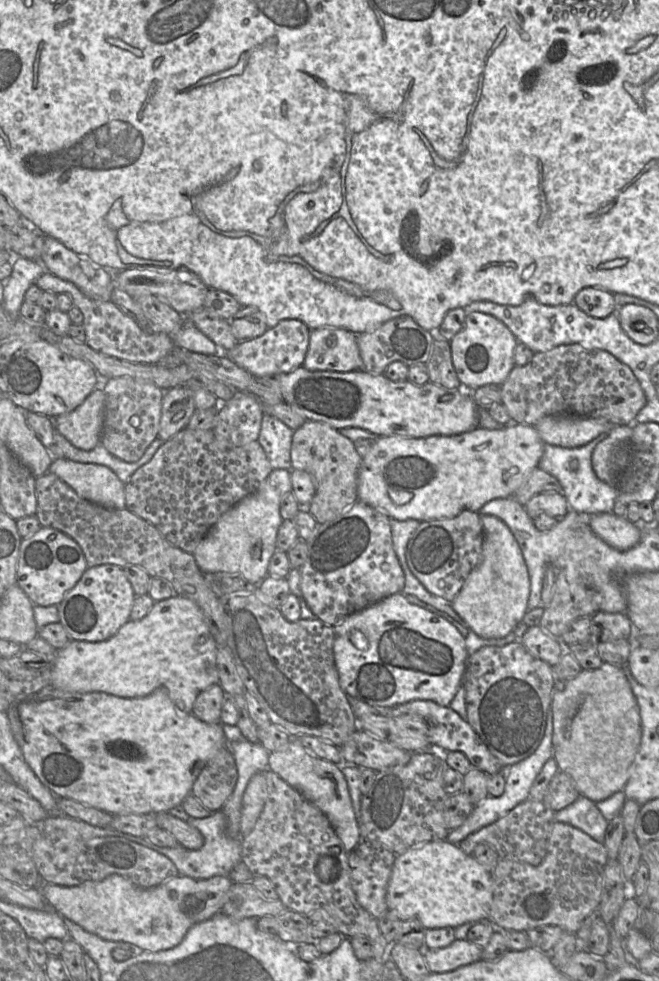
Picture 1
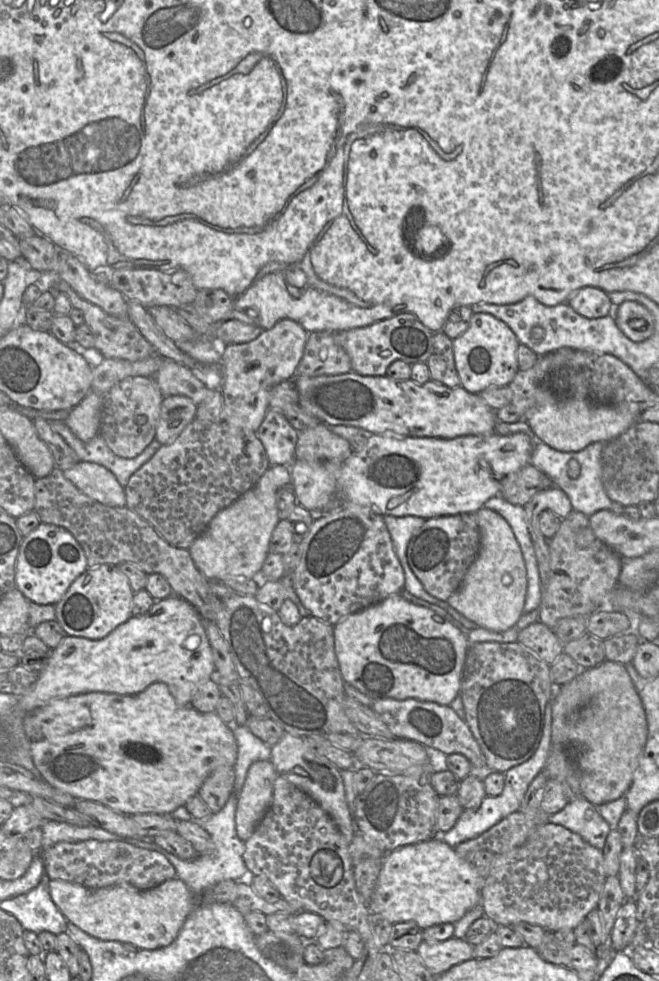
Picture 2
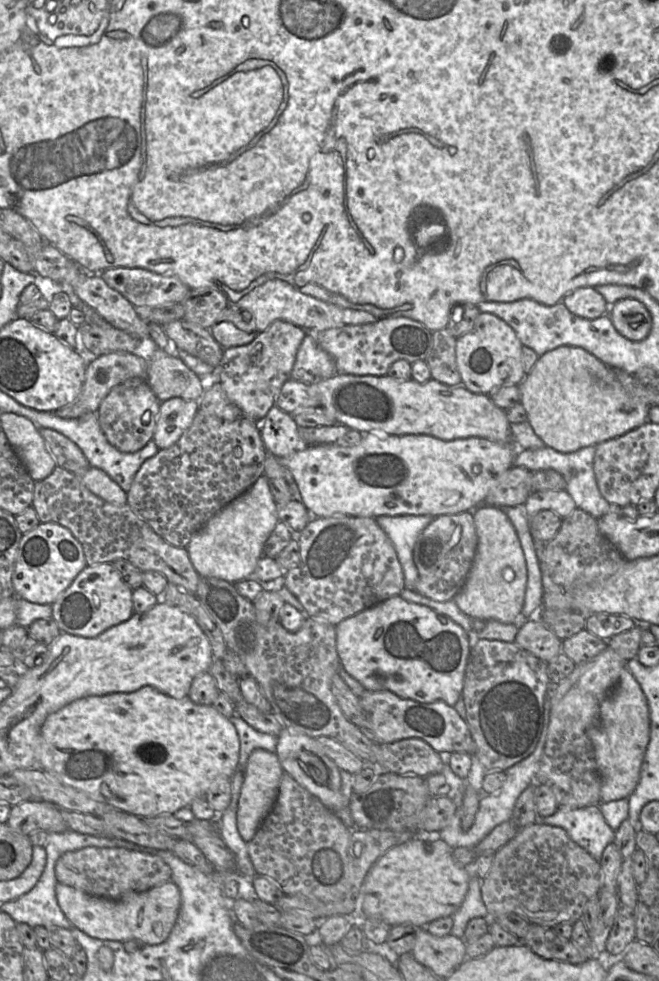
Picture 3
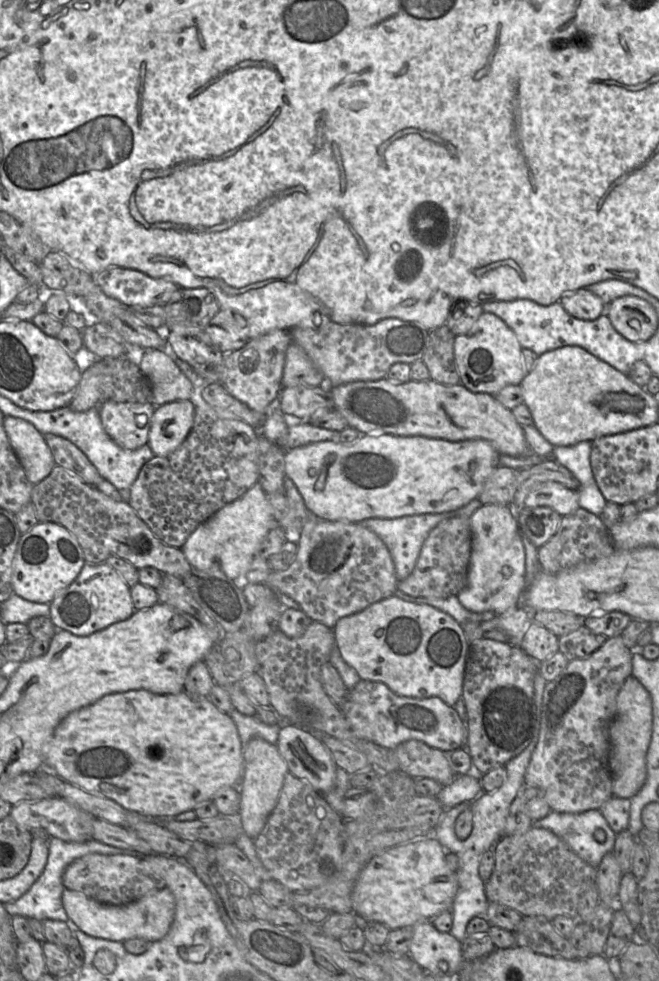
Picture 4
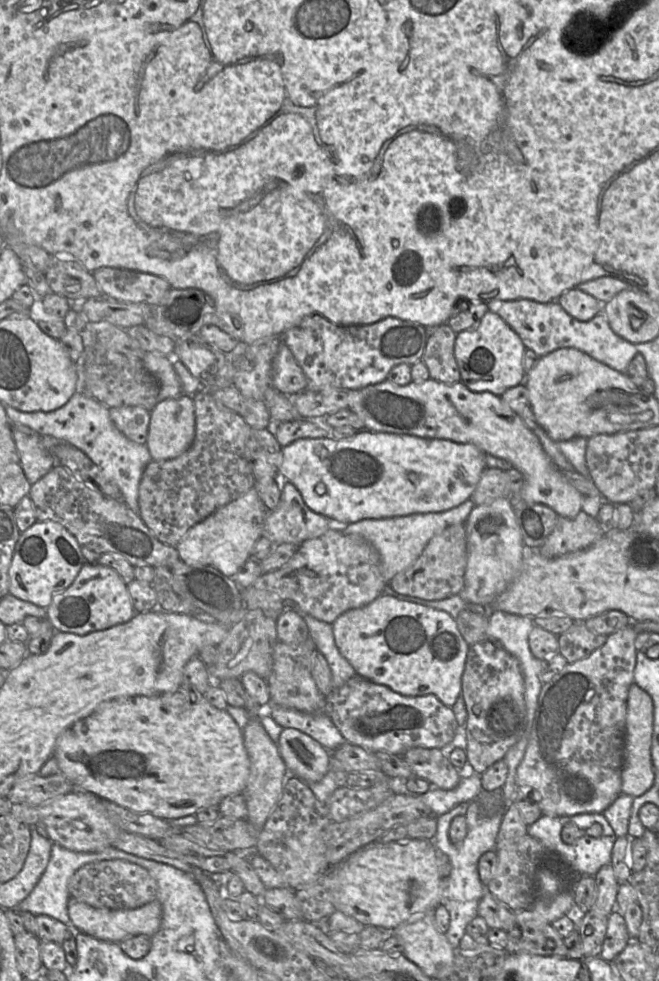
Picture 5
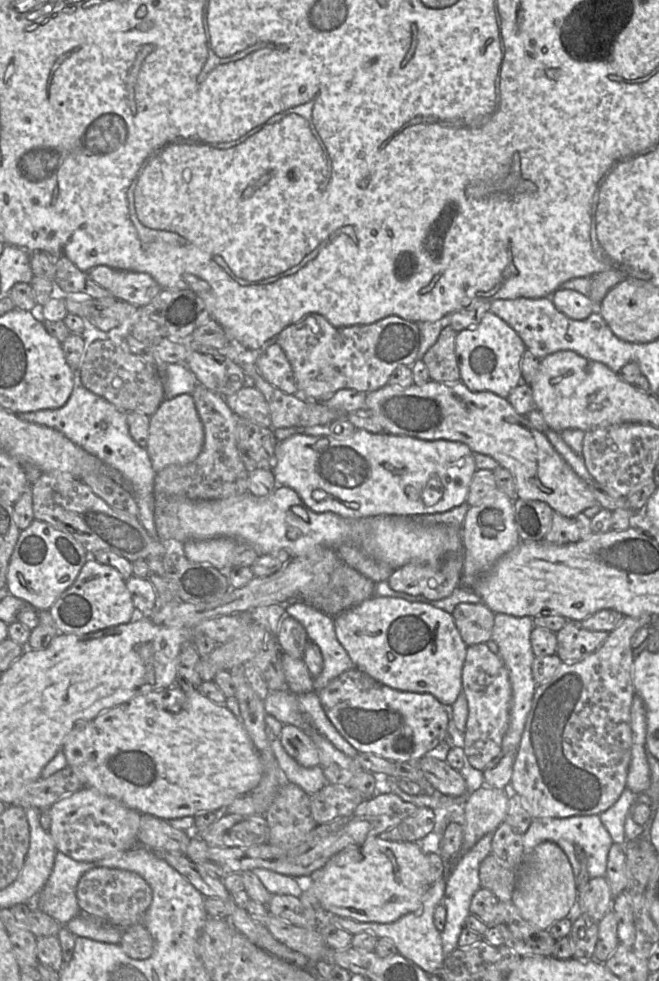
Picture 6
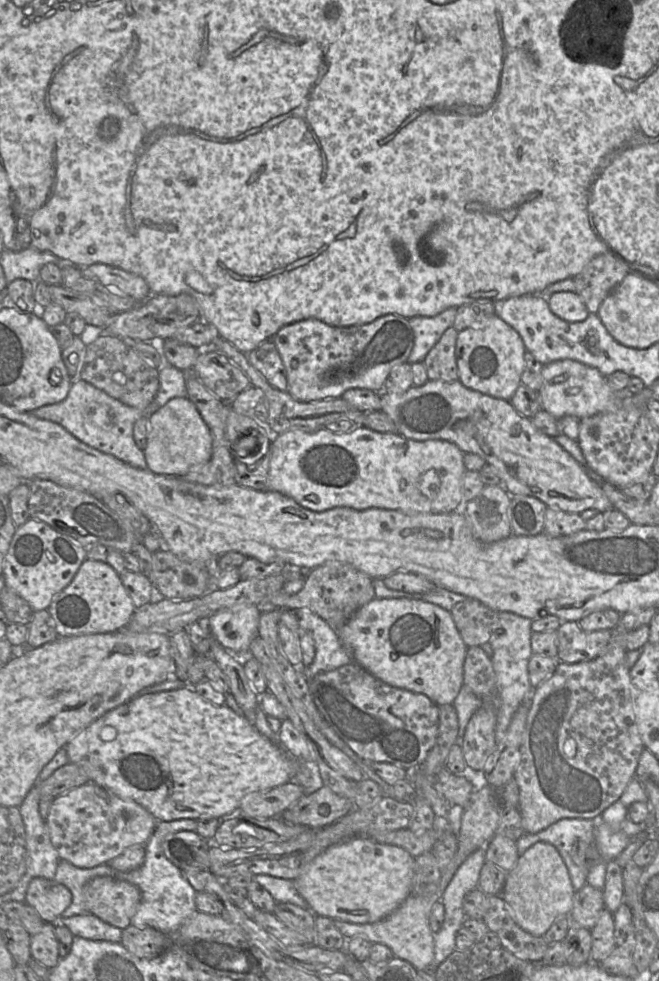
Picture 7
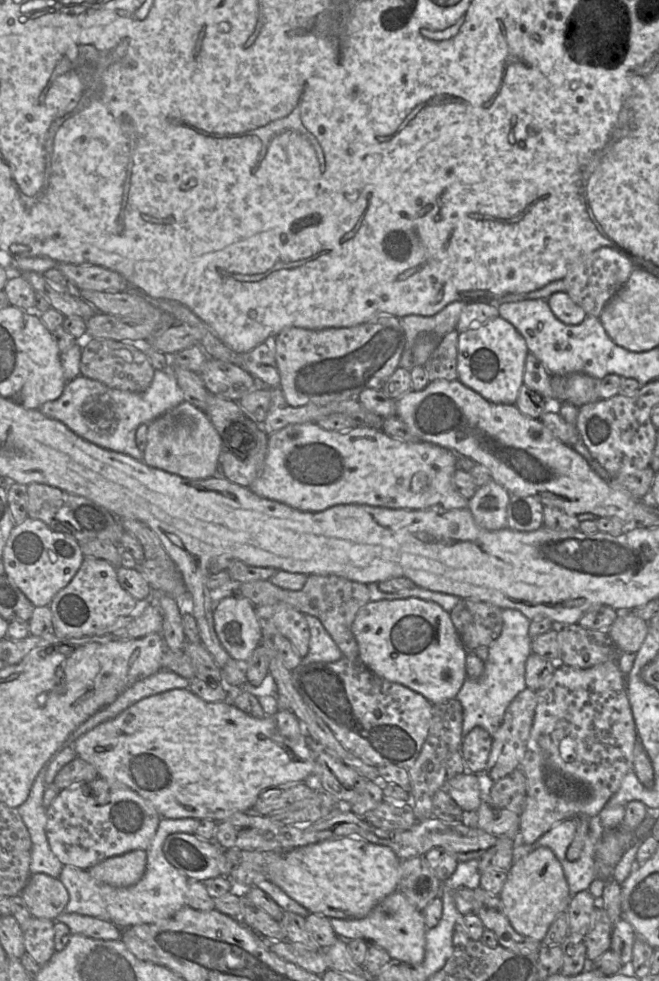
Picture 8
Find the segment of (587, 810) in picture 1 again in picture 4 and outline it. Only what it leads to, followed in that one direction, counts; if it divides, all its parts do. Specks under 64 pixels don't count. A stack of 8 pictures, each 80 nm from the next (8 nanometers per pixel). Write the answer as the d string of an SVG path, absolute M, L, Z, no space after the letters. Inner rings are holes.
M600 809L582 813L551 811L546 817L535 821L533 827L552 831L582 860L597 869L605 854L614 849L617 836ZM597 829L602 829L606 833L603 843L597 842L594 838Z

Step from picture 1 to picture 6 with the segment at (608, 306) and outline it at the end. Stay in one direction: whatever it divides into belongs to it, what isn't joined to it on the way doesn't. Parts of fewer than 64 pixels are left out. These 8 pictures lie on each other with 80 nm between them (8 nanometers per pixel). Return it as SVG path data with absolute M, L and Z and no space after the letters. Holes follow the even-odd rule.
M559 288L550 296L555 307L574 320L584 320L597 309L597 304L576 290Z

